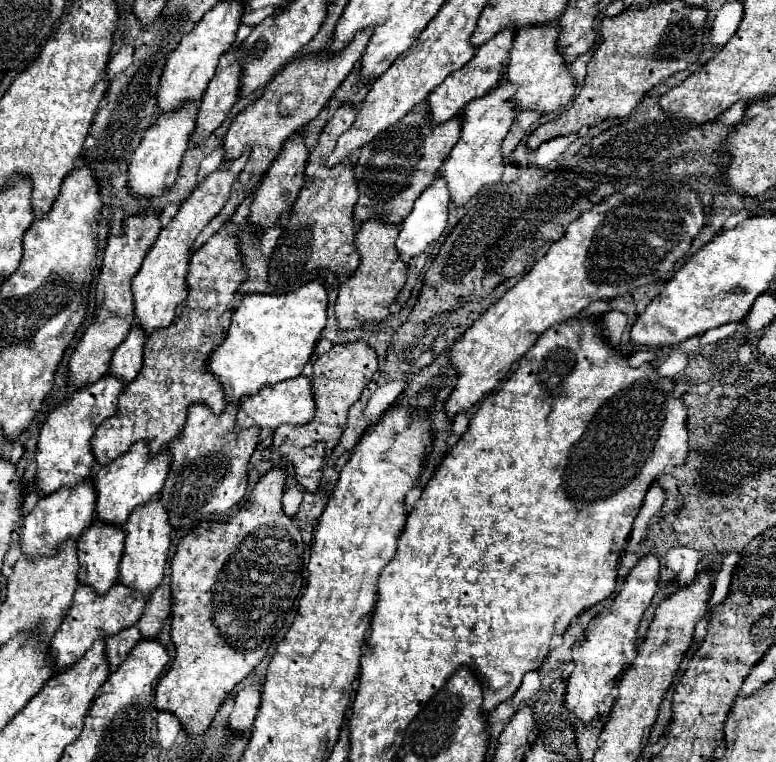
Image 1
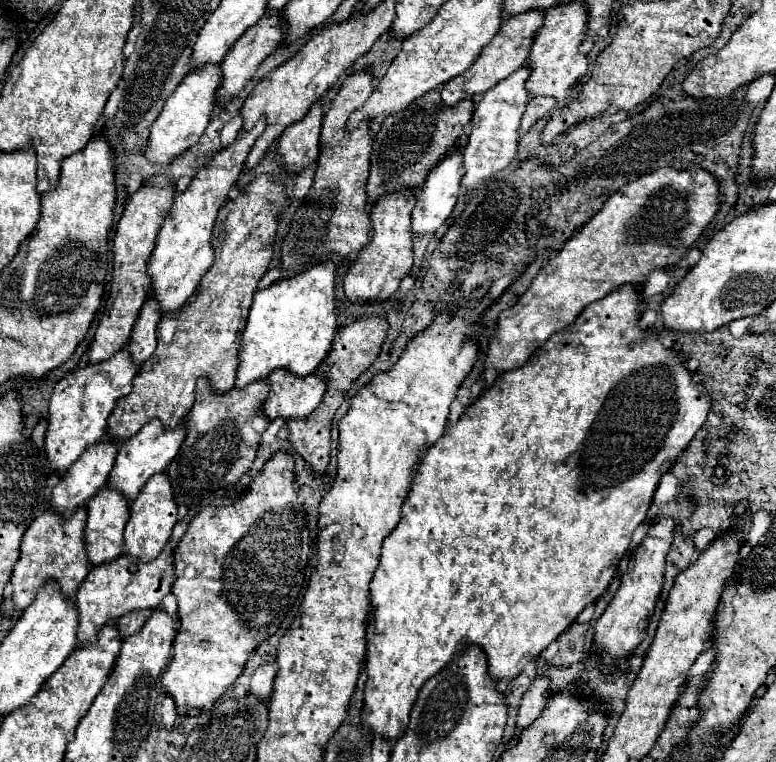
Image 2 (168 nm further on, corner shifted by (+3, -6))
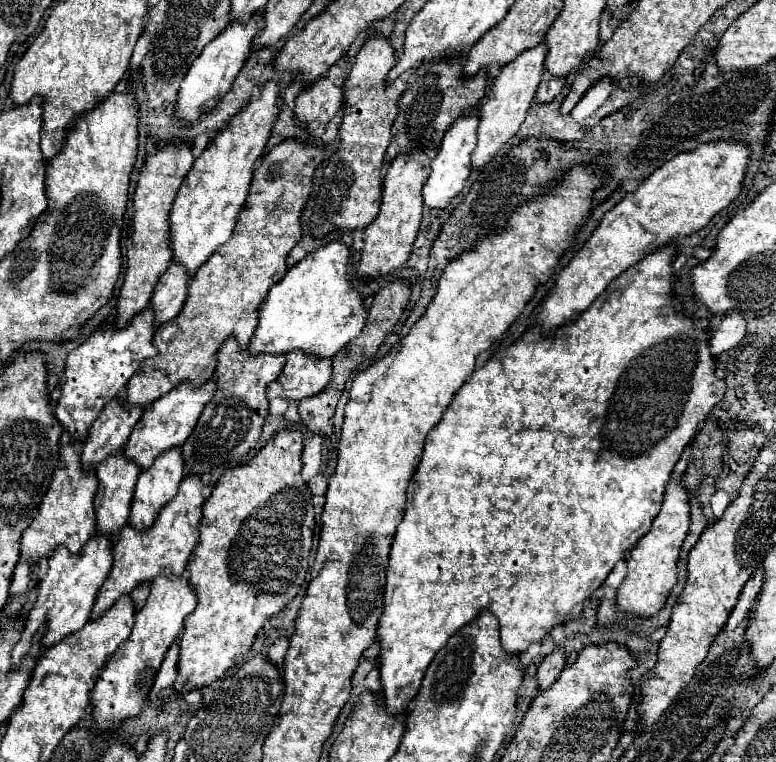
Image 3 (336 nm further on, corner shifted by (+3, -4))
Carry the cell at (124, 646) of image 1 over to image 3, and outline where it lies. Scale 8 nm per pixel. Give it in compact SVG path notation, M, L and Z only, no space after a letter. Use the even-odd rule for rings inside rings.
M144 582L144 584L140 584L140 586L136 586L136 588L132 590L132 600L134 600L134 604L136 604L136 610L142 608L142 604L144 604L146 598L148 598L148 594L150 594L150 582Z

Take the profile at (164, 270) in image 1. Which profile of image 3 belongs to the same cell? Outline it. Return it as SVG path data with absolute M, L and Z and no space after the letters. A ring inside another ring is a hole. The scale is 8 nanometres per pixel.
M272 78L262 86L258 100L248 102L232 116L228 126L222 128L222 132L194 160L188 176L184 178L172 206L170 232L174 260L184 264L190 274L194 274L218 246L226 244L234 232L238 214L244 208L250 190L252 166L262 156L280 114L278 98L278 78Z

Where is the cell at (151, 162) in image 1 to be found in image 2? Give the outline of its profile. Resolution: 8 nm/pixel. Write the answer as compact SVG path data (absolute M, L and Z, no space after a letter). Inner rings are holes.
M208 66L208 70L200 70L200 74L186 74L184 80L178 84L176 92L166 100L160 116L154 120L148 136L148 144L144 150L144 156L150 164L168 166L174 158L178 158L182 152L186 152L190 146L198 142L198 138L204 134L210 114L214 112L214 94L220 86L222 72L220 66Z

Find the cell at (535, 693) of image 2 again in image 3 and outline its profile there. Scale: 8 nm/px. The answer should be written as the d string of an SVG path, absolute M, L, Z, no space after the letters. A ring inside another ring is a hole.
M554 648L554 650L542 660L542 664L538 666L538 686L540 686L542 690L546 690L546 688L550 688L550 686L554 684L554 680L560 676L560 672L562 672L564 666L566 666L566 660L568 660L568 656L566 656L566 652L560 650L560 648Z

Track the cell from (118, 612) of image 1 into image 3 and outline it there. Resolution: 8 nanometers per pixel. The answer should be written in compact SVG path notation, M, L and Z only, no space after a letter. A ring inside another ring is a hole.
M186 474L180 482L178 494L168 502L156 522L146 530L136 530L132 524L126 524L114 544L114 566L108 574L104 586L98 592L96 604L92 608L92 618L98 618L108 610L122 594L130 594L138 584L150 582L158 572L170 568L172 574L182 576L188 564L188 558L198 542L198 526L202 516L202 504L206 502L206 486L200 482L198 474Z

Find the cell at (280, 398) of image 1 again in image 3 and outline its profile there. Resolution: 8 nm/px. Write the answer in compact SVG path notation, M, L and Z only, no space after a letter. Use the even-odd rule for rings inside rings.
M300 350L286 354L282 374L268 386L268 398L286 396L288 400L302 400L316 396L330 382L332 360L306 356Z

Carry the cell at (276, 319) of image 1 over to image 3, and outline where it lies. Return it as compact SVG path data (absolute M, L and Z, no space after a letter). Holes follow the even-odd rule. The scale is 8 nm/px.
M332 240L292 266L286 276L270 288L268 298L260 306L250 350L254 354L288 354L292 350L304 350L316 358L332 358L352 338L360 336L368 312L364 296L348 280L348 264L348 246Z

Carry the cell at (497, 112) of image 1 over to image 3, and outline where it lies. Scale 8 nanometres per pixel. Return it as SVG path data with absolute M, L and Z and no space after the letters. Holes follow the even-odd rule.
M538 44L534 48L524 50L518 58L514 58L500 70L498 78L494 80L492 92L486 96L486 100L480 106L482 118L480 118L480 126L478 126L478 146L472 154L472 166L488 164L494 158L494 154L518 132L518 128L524 122L524 116L530 108L530 102L536 96L536 90L538 90L538 84L542 78L542 70L544 70L546 52L548 52L548 46Z

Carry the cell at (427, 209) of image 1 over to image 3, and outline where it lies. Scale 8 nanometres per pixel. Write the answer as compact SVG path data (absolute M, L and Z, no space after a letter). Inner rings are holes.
M474 106L468 112L462 112L460 120L456 120L456 124L452 124L452 128L448 128L448 132L444 134L444 140L440 144L440 150L436 154L436 158L432 160L430 168L430 178L424 184L424 208L426 210L436 210L436 208L446 208L450 204L450 200L462 192L472 164L470 164L470 154L476 148L476 130L478 130L478 122L480 122L480 110L478 106Z

